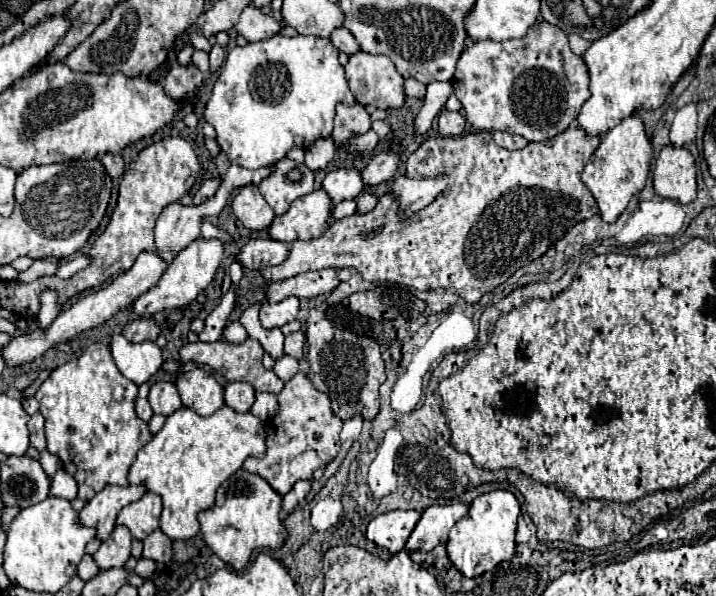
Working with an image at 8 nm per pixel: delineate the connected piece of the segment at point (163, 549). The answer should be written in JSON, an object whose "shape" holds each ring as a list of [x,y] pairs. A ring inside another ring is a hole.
{"shape":[[[156,529],[144,539],[142,557],[158,561],[158,563],[168,563],[172,559],[172,541],[160,529]]]}

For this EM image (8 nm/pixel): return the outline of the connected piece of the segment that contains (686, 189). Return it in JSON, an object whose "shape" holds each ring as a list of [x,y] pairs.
{"shape":[[[668,145],[660,151],[654,165],[654,191],[684,205],[696,199],[696,163],[688,149]]]}

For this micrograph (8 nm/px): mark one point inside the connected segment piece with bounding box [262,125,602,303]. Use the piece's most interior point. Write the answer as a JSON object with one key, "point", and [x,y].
{"point":[502,209]}

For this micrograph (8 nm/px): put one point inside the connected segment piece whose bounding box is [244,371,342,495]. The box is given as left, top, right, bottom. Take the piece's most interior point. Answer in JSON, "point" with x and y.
{"point":[303,436]}

